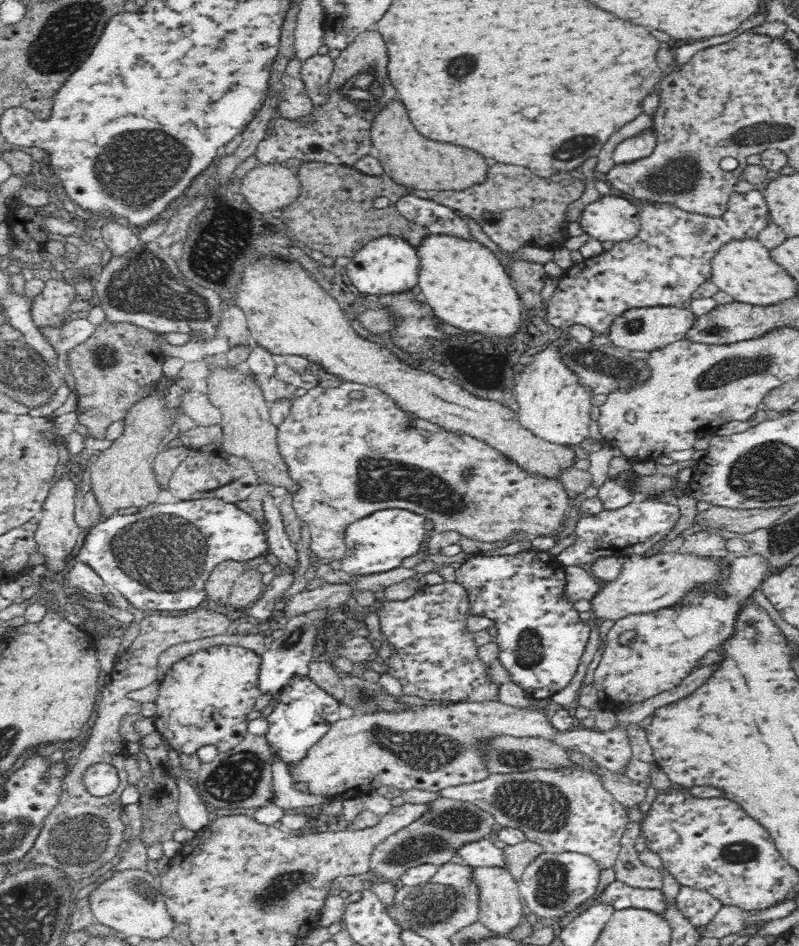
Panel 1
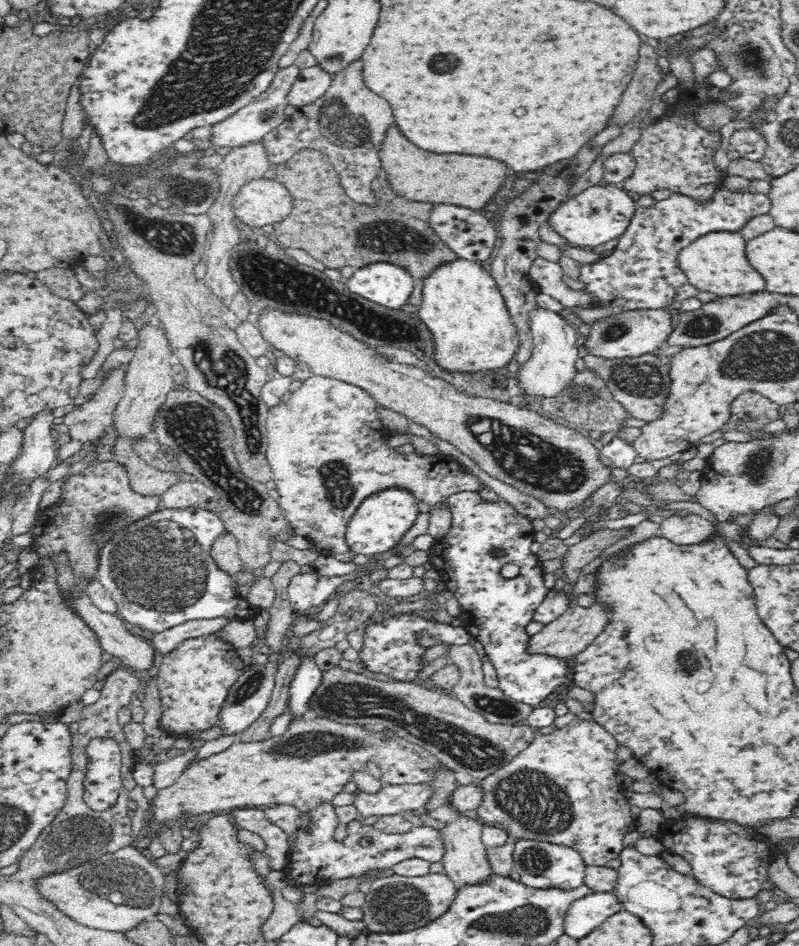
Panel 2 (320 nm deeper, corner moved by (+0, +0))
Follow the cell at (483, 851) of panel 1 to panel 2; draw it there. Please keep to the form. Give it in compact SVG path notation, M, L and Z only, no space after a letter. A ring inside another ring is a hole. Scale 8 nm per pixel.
M330 803L318 806L312 814L313 822L310 832L298 830L298 840L296 846L288 850L288 864L283 867L287 881L294 886L310 886L319 884L322 880L340 880L362 876L368 872L368 869L384 869L386 867L392 870L392 867L399 862L420 858L432 862L441 862L446 854L446 841L444 833L440 829L432 826L412 827L409 831L403 833L385 833L378 830L373 825L364 825L359 819L348 822L348 836L344 840L336 840L334 832L340 826L339 818L335 813L335 807ZM362 840L370 840L371 844L362 846ZM291 876L291 877L290 877Z

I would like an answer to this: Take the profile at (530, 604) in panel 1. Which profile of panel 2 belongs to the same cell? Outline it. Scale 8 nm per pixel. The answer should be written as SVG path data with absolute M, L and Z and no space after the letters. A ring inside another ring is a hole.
M458 491L448 498L449 508L452 511L452 526L450 534L444 538L438 538L429 551L429 565L435 568L442 576L448 591L456 597L460 603L462 622L461 627L482 643L488 661L492 663L497 671L499 680L498 688L508 698L527 705L540 704L550 694L554 694L558 688L568 684L570 676L570 664L567 658L539 652L530 652L532 635L526 634L526 626L533 622L536 610L541 606L549 589L544 585L544 572L542 562L536 553L530 550L532 542L535 541L535 531L532 521L518 514L507 502L499 499L498 502L486 502L479 493ZM494 547L506 549L504 558L492 558L490 551ZM506 564L517 564L519 574L515 578L504 578L500 573L502 566Z

